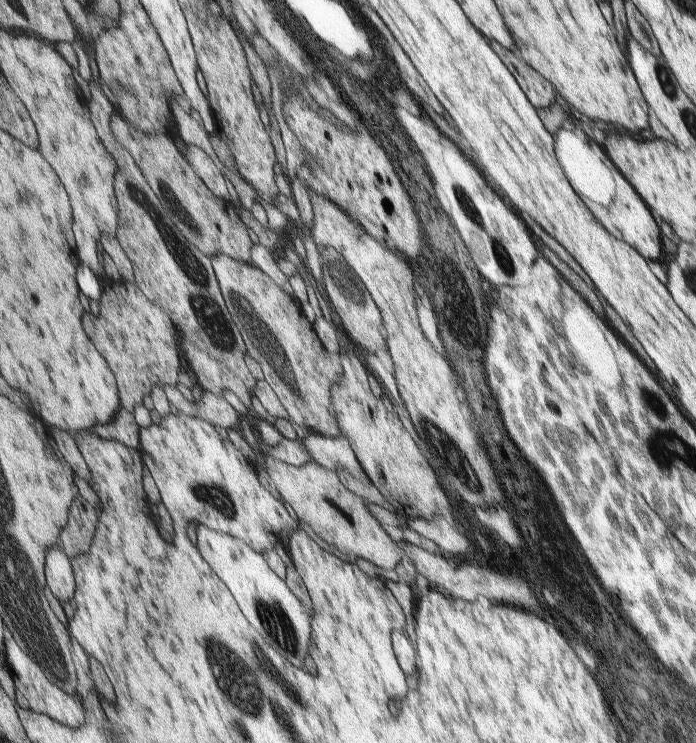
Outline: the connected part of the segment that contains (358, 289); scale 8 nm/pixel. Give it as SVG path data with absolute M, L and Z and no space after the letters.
M327 246L322 254L322 281L326 294L336 314L340 316L344 330L352 344L359 346L363 352L377 352L382 346L386 345L382 336L382 317L379 308L376 306L372 295L366 289L360 276L354 272L346 259L339 254L332 246Z

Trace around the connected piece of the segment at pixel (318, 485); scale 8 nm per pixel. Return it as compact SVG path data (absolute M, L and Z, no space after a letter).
M266 453L265 455L267 471L285 502L295 509L300 520L304 520L313 528L316 535L328 542L330 548L346 558L364 558L385 570L396 568L405 556L404 550L396 546L396 541L392 540L387 533L388 530L384 530L380 522L370 514L368 502L350 492L338 479L337 474L322 468L314 461L310 461L304 468L298 468Z

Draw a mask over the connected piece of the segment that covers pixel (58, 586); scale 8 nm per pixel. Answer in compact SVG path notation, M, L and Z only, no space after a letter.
M59 545L48 552L47 578L49 587L62 602L69 602L76 594L75 564Z

